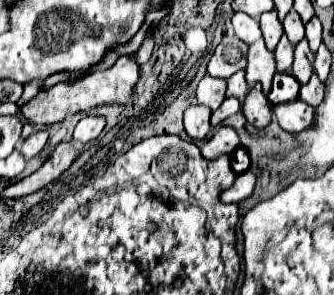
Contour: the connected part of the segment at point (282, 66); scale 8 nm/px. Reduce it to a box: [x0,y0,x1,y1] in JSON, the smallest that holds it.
[274,36,294,72]

